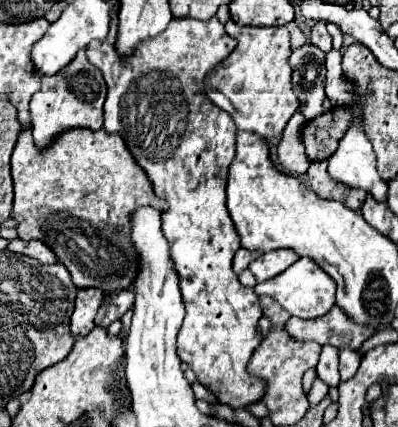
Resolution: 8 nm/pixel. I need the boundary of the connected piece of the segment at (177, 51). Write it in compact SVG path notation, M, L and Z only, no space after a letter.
M217 16L207 22L193 18L173 18L163 34L137 46L133 58L121 64L117 52L113 50L115 32L117 18L113 20L113 30L109 32L107 42L93 42L93 46L87 46L87 58L103 72L109 88L105 100L103 130L119 132L123 136L135 162L149 176L155 194L169 204L169 208L163 212L163 234L169 240L173 262L177 264L181 294L187 310L177 336L177 354L197 374L197 380L215 392L219 402L229 404L231 408L245 408L247 404L261 400L261 390L265 390L259 378L249 378L249 374L245 374L249 354L253 354L261 342L255 326L263 312L253 288L243 286L231 270L233 256L241 244L225 206L225 188L229 164L235 158L237 126L225 110L207 98L203 84L205 76L235 50L237 42L225 32Z

